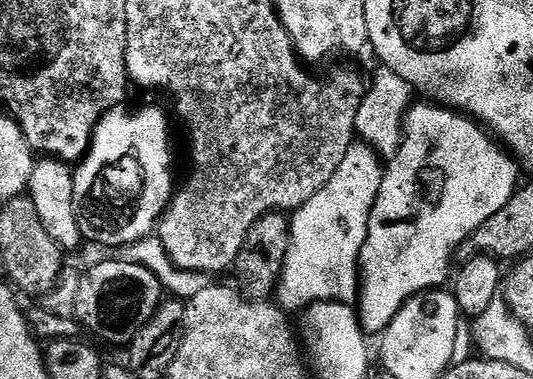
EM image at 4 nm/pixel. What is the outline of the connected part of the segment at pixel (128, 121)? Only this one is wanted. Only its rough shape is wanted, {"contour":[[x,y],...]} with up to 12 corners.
{"contour":[[160,107],[109,111],[74,171],[88,193],[98,171],[140,151],[148,175],[142,231],[159,228],[174,194],[172,135]]}

